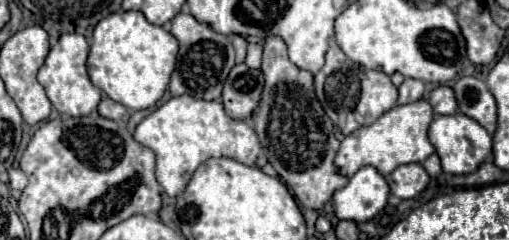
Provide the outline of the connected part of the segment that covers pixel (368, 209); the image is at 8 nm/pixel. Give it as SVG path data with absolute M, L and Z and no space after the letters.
M363 166L355 176L349 178L345 188L335 192L335 214L339 220L355 220L361 224L383 212L387 196L389 186L385 178L373 166Z

